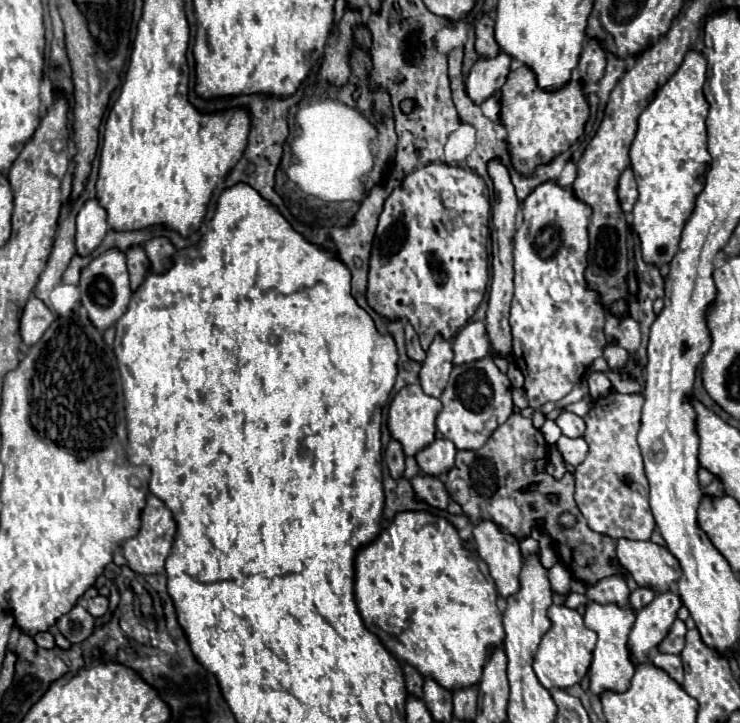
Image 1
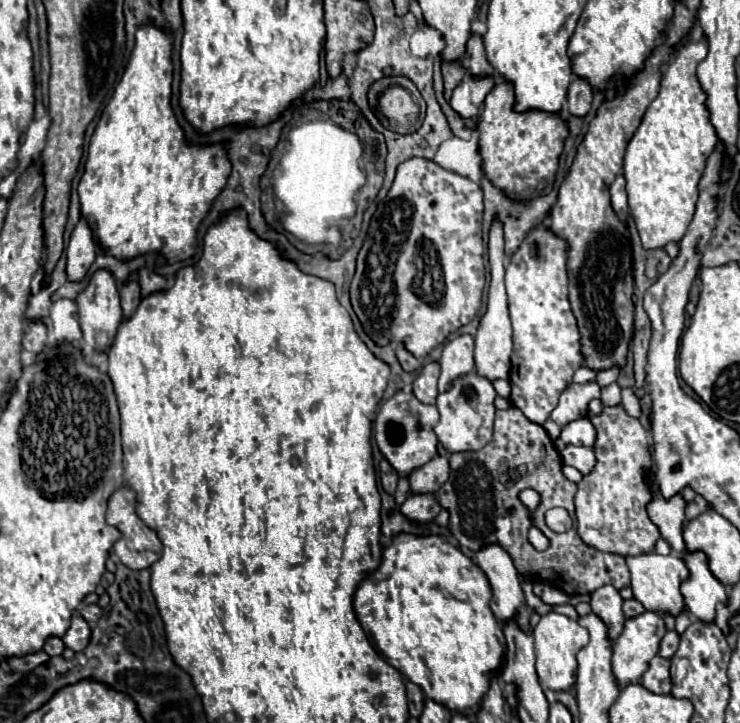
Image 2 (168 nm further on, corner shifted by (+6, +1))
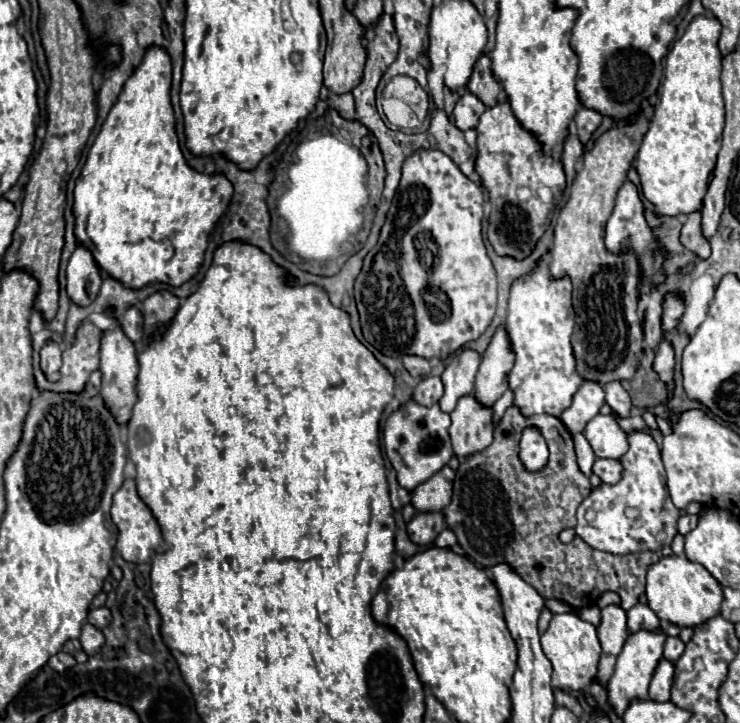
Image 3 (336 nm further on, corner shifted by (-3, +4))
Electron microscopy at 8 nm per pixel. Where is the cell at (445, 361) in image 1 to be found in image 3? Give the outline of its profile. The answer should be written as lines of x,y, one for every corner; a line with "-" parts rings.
426,376
416,388
414,388
414,400
418,404
424,404
424,406
432,406
436,404
444,394
444,388
442,388
442,380
440,378
434,378
434,376

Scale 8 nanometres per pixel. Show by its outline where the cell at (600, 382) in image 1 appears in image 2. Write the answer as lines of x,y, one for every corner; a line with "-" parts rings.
595,381
591,383
571,383
559,397
557,407
551,411
551,419
557,425
565,425
569,421
587,417
587,403
591,399
599,397
599,385

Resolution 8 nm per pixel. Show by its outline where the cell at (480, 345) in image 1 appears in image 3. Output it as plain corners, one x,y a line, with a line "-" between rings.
460,350
450,360
450,364
440,376
444,384
444,396
440,398
442,412
450,414
462,396
474,392
474,378
478,372
478,364
480,364
480,356
474,350

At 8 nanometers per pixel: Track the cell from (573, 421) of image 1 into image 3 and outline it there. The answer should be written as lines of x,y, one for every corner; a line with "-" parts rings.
598,414
586,426
586,440
598,458
620,460
628,450
628,434
612,416

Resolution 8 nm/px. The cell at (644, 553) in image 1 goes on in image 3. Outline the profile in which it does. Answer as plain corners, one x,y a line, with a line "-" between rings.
674,554
660,558
656,564
648,568
646,596
648,596
648,606
660,620
668,620
672,624
678,624
680,628
694,628
704,624
704,620
718,616
724,600
722,586
702,564
690,562

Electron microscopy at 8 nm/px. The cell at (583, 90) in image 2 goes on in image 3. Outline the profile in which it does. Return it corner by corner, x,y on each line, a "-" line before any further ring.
582,108
576,118
574,118
574,124
576,124
576,134
578,134
578,140
586,146
588,140
592,138
592,134
596,132
596,128
600,126
602,122
602,116
594,110
588,110
588,108

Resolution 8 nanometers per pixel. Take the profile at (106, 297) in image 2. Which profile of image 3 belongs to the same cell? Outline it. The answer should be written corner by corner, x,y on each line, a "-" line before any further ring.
122,328
104,332
102,348
100,348
100,372
102,372
102,386
100,386
100,398
104,400
104,406
116,416
116,422
120,426
126,426
132,408
136,404
136,376
138,376
138,360
136,360
136,348
134,344
124,336

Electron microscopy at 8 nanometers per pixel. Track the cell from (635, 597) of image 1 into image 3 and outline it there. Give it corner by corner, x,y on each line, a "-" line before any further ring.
636,604
628,612
628,632
634,634
638,630
650,630
650,632
660,632
660,620
658,616
650,610
648,604

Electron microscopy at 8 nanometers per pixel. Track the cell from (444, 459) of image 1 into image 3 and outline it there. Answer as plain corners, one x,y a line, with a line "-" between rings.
444,466
412,492
412,506
418,512
440,512
452,500
452,480
452,468

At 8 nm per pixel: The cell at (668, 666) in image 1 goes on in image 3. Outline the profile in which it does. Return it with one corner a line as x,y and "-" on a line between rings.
660,660
654,672
654,678
650,682
650,700
656,702
668,702
670,700
670,690
674,682
674,664
668,660

